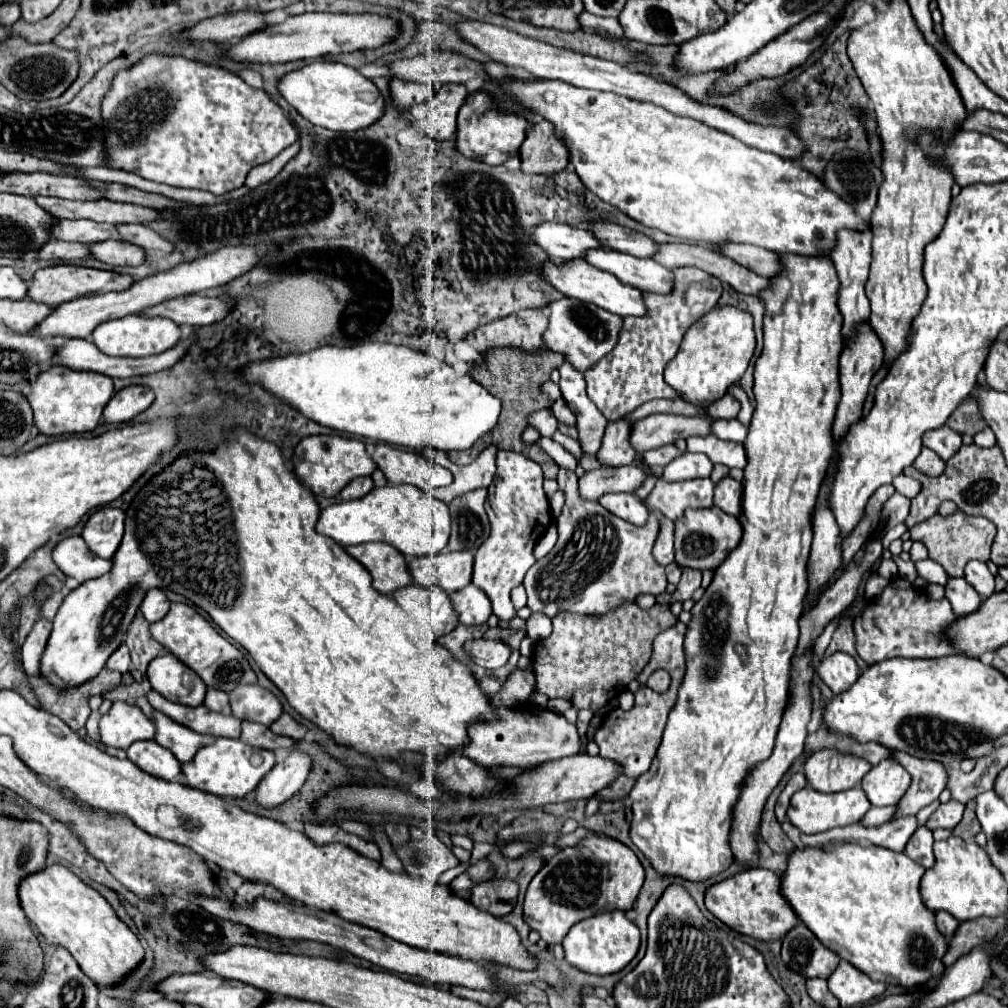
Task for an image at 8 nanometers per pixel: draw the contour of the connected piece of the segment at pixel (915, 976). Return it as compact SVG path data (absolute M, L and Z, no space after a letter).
M853 841L827 843L819 847L795 849L787 857L787 869L781 877L779 893L787 899L795 915L813 931L813 935L841 959L869 975L873 981L915 987L931 977L943 975L943 953L947 941L935 927L935 913L921 901L919 881L925 869L911 861L905 853L895 853L877 845L859 845Z

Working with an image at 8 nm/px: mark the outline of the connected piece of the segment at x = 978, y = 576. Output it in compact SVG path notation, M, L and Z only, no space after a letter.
M969 561L967 563L965 579L975 587L975 591L983 599L987 599L987 597L991 597L991 593L995 593L995 577L987 569L987 565L981 561Z

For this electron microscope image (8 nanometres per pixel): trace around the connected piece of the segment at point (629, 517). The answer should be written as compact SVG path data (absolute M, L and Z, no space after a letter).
M607 493L599 499L599 503L613 515L617 515L633 525L643 525L649 515L643 501L633 493Z

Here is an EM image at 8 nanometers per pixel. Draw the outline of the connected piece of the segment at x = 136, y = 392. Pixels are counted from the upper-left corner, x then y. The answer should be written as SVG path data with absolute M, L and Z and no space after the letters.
M129 385L117 391L103 411L107 423L125 423L143 413L155 399L155 393L145 385Z

